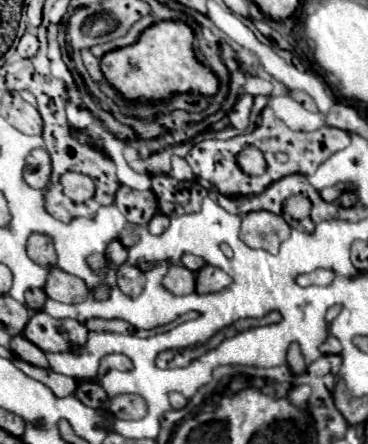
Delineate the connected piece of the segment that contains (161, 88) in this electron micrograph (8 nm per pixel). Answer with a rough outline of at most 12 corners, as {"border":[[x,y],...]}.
{"border":[[178,21],[100,59],[128,101],[212,97],[218,79]]}

